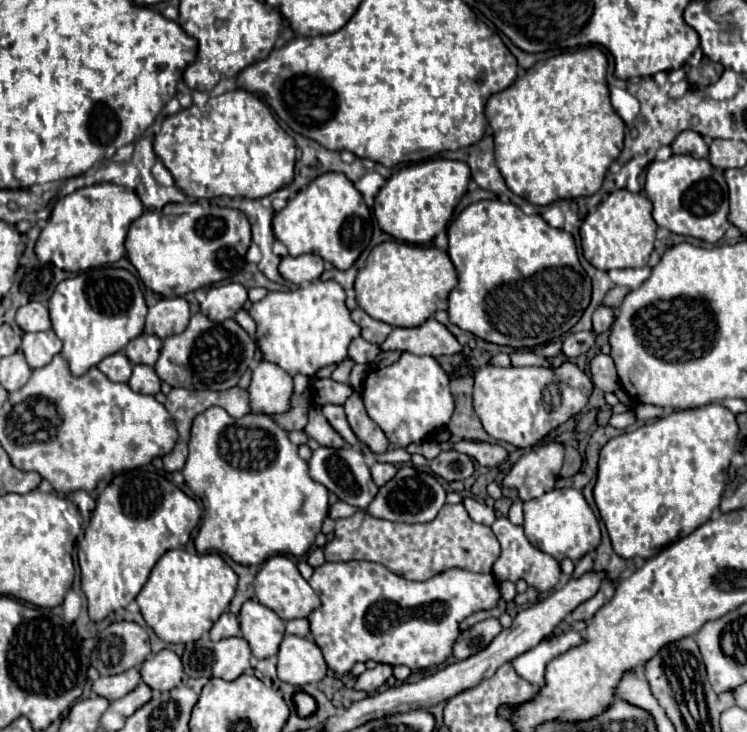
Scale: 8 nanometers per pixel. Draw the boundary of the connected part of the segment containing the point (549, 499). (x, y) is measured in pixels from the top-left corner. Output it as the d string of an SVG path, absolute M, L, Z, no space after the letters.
M561 488L561 490L551 490L545 492L543 496L535 500L523 502L523 512L525 512L525 536L527 540L537 546L539 550L551 554L559 562L563 558L579 560L583 554L595 550L601 542L601 530L599 522L585 502L581 490L575 488Z

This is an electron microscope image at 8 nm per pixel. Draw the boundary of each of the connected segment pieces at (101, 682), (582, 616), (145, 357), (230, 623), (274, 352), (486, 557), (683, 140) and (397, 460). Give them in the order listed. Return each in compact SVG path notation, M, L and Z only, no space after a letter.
M131 668L117 676L101 676L99 680L93 682L93 692L107 700L117 700L117 698L129 694L139 682L141 682L139 670Z
M597 592L593 598L589 598L587 602L583 602L583 604L579 604L575 610L573 610L573 620L591 620L593 618L593 614L605 604L607 600L605 600L605 596L603 596L603 592Z
M141 334L135 340L131 340L125 348L125 356L133 362L133 364L147 364L153 366L161 354L161 338L157 336L147 336Z
M233 612L221 614L221 618L211 628L211 640L221 640L221 638L229 638L229 636L239 636L239 634L241 634L239 620Z
M315 280L309 286L303 286L297 290L269 292L263 300L259 300L251 306L249 314L257 324L255 338L257 338L257 346L259 346L261 354L263 354L263 360L277 364L289 376L305 374L305 376L313 378L321 368L341 362L347 356L349 342L355 336L359 336L359 332L361 332L361 328L351 320L351 312L345 306L345 290L335 280L327 280L327 282Z
M445 504L439 516L427 524L397 524L357 512L335 524L335 536L325 546L325 560L371 560L407 580L429 580L439 572L463 568L467 572L487 574L499 558L499 542L489 526L475 524L463 504Z
M693 130L681 132L675 138L675 142L671 144L671 150L673 150L673 154L689 154L689 156L695 156L695 158L707 158L707 154L709 154L707 144Z
M391 448L385 454L377 456L379 462L389 462L389 464L411 464L411 454L405 448Z

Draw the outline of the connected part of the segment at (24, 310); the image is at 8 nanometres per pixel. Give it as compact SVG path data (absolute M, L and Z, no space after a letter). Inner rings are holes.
M29 302L17 310L17 324L23 332L41 332L51 328L49 310L41 302Z

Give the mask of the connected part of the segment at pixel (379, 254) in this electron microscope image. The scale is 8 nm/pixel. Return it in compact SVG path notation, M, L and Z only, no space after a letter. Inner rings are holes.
M403 242L377 244L365 266L355 278L357 304L375 320L391 326L419 326L427 318L435 316L439 304L447 300L449 292L457 284L457 272L447 252L431 246L421 248Z

